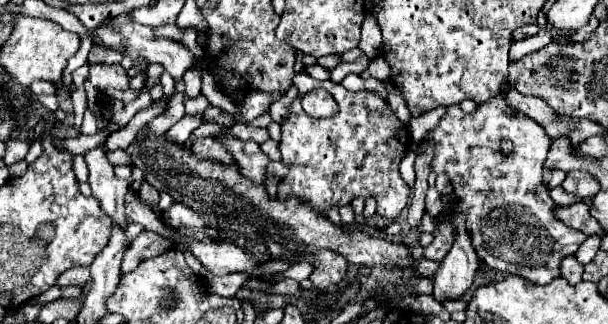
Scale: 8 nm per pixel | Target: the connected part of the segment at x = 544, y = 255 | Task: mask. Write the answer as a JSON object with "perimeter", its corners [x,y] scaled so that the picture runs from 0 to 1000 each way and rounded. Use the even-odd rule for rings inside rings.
{"perimeter":[[[821,287],[804,312],[785,324],[778,349],[765,349],[755,324],[738,330],[732,361],[709,404],[709,429],[712,429],[709,528],[715,528],[715,540],[732,534],[745,571],[748,602],[758,614],[758,633],[747,660],[768,664],[768,707],[775,713],[775,738],[781,750],[788,799],[811,830],[857,849],[887,880],[900,880],[906,873],[906,861],[919,855],[926,799],[946,787],[946,775],[965,738],[965,725],[919,688],[910,664],[913,627],[903,608],[903,583],[893,571],[893,503],[906,460],[906,423],[896,410],[893,386],[867,361],[863,349],[844,336]],[[827,429],[837,429],[847,454],[837,478],[827,478],[821,466]]]}

